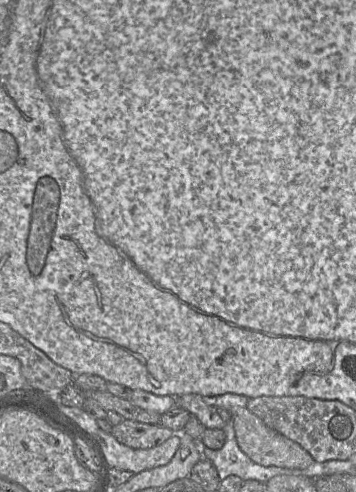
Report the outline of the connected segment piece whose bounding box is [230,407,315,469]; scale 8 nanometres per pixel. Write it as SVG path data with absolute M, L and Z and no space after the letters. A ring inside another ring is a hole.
M246 407L232 409L230 419L233 423L238 446L253 462L265 467L274 466L289 469L305 469L315 462L312 456L298 443L270 429Z

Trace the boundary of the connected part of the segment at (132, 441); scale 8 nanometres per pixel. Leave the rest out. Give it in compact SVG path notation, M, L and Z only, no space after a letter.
M124 419L112 428L116 440L133 449L149 449L163 444L175 434L160 424L148 424Z

